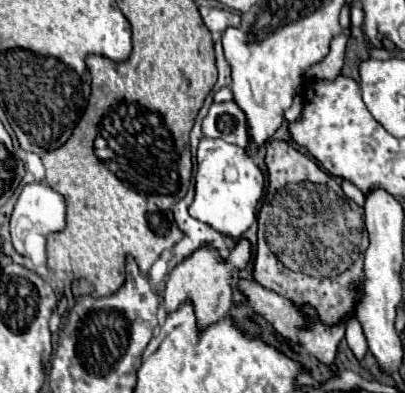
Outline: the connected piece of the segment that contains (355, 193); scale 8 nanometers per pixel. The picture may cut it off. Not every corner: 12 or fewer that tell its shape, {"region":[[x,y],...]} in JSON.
{"region":[[348,179],[340,181],[344,191],[352,201],[358,205],[364,203],[364,193],[362,193],[354,183]]}

